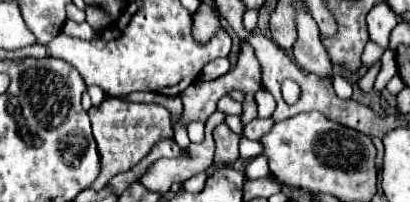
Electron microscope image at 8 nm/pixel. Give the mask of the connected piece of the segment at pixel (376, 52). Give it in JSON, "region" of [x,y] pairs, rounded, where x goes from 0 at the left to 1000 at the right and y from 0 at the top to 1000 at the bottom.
{"region":[[[895,208],[895,228],[890,228],[890,257],[885,257],[885,317],[890,327],[905,327],[910,307],[920,307],[929,277],[934,277],[934,238],[924,228],[924,218],[915,218],[915,208]]]}

